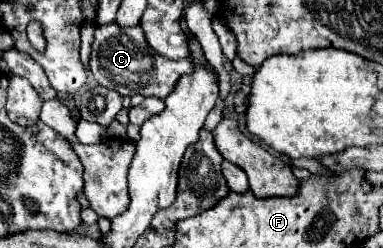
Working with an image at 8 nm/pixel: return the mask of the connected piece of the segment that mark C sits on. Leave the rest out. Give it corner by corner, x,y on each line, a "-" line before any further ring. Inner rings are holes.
116,23
110,25
100,25
96,27
94,43
92,43
92,57
90,57
90,71
94,73
96,81
106,87
114,89
120,95
144,95
144,97
158,97
166,99
180,77
190,75
194,71
192,59
180,59
180,61
170,61
160,57
146,41
142,27
130,27
122,29

